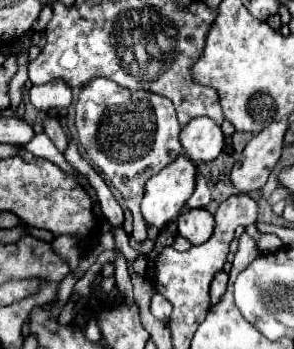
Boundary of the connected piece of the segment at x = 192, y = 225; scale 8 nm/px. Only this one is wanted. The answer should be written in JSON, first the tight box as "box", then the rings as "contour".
{"box":[177,209,213,245],"contour":[[[187,209],[177,219],[179,235],[185,237],[191,245],[205,243],[213,233],[213,215],[207,209]]]}

